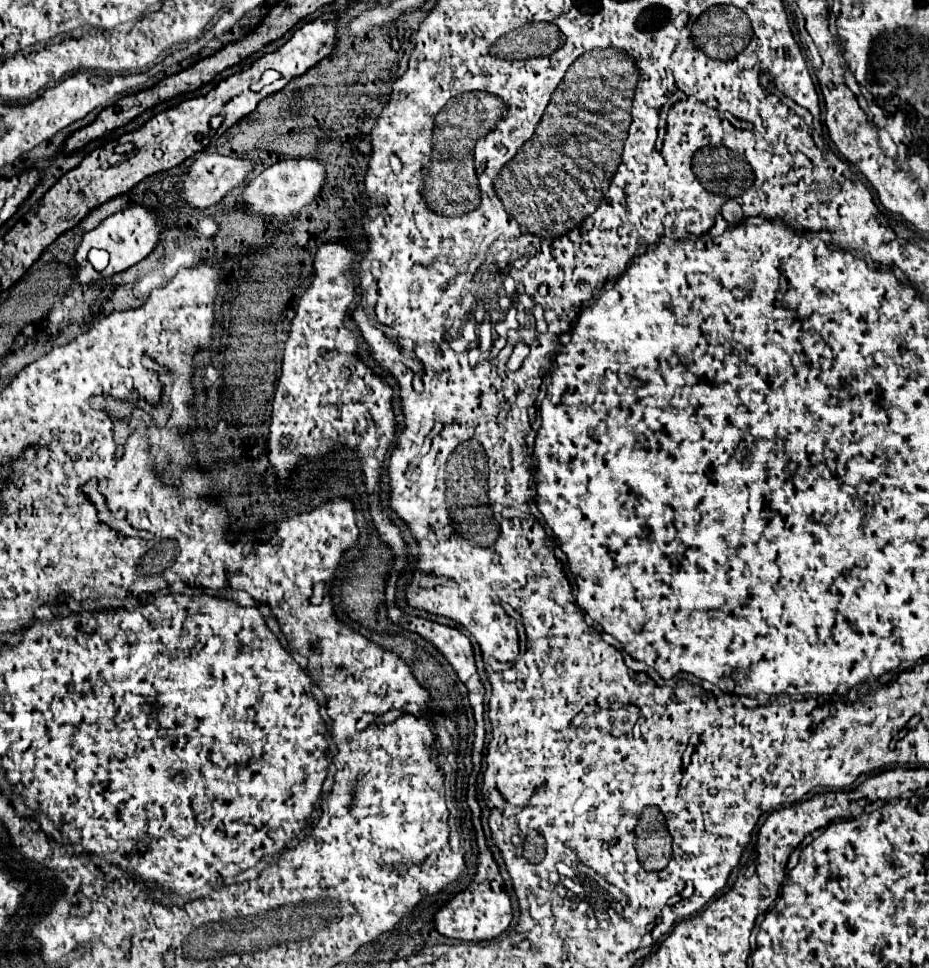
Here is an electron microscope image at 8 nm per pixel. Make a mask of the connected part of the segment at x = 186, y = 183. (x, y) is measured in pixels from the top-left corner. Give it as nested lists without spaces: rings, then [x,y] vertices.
[[[199,153],[195,163],[189,167],[187,177],[183,179],[181,197],[189,207],[207,209],[209,205],[219,203],[221,197],[225,197],[231,189],[241,185],[245,179],[249,179],[251,173],[253,173],[253,163],[249,159],[225,157],[225,155],[219,155],[219,153]]]

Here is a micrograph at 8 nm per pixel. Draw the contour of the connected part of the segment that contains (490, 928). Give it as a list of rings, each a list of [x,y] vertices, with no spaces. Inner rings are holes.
[[[470,775],[468,780],[467,803],[471,809],[472,823],[476,832],[476,842],[479,848],[478,853],[478,871],[475,881],[463,891],[459,893],[455,899],[451,899],[437,915],[435,915],[435,929],[445,935],[445,937],[453,937],[453,939],[461,939],[461,941],[491,941],[495,937],[499,937],[503,931],[507,931],[507,927],[513,921],[513,913],[511,913],[511,899],[507,893],[493,893],[491,889],[491,881],[501,879],[499,867],[493,859],[493,853],[487,848],[487,839],[481,827],[481,809],[477,801],[477,775]]]

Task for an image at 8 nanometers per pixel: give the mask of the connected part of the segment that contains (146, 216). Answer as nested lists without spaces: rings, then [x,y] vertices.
[[[131,205],[111,217],[107,217],[99,227],[95,227],[93,231],[85,233],[83,239],[81,239],[81,245],[77,247],[77,253],[75,253],[75,261],[79,265],[79,271],[77,271],[77,279],[79,283],[91,283],[91,281],[97,281],[99,279],[99,273],[95,271],[95,267],[89,263],[87,259],[87,253],[91,247],[99,247],[99,249],[107,249],[109,253],[109,265],[105,267],[103,271],[103,277],[111,277],[113,273],[119,273],[119,271],[125,271],[129,269],[131,265],[139,263],[141,259],[145,259],[159,243],[159,235],[165,231],[165,225],[157,225],[155,221],[155,215],[151,215],[149,207],[145,205]]]

